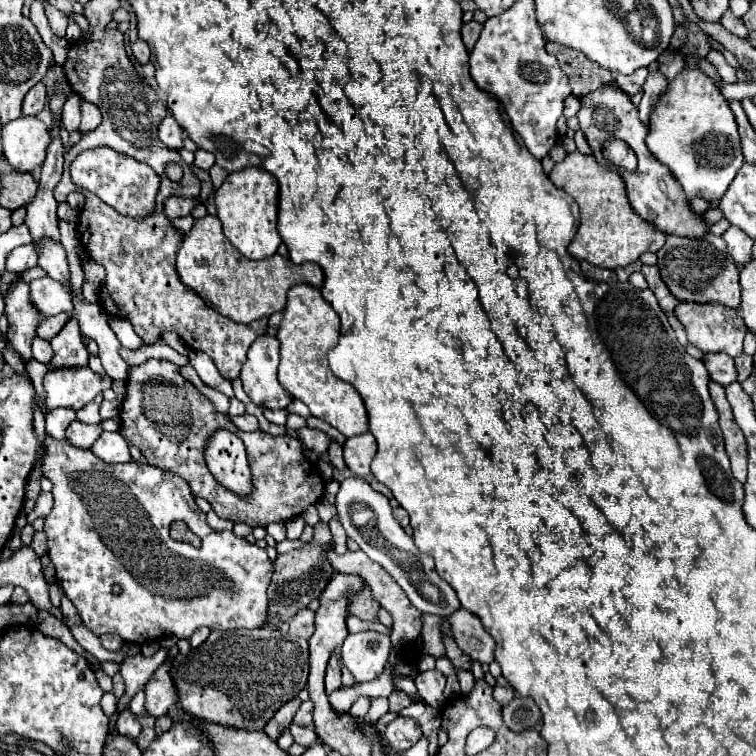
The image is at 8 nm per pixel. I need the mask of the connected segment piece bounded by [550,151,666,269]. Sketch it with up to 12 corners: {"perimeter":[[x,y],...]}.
{"perimeter":[[568,153],[550,181],[580,207],[572,257],[616,269],[666,233],[630,207],[620,173]]}

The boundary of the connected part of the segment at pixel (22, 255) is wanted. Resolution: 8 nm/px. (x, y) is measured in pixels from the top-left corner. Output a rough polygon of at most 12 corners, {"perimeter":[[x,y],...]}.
{"perimeter":[[34,245],[16,247],[6,257],[6,271],[22,273],[38,263]]}

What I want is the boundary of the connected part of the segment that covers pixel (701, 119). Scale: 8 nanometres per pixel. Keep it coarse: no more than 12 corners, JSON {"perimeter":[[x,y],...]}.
{"perimeter":[[682,71],[646,145],[688,201],[722,199],[744,161],[728,101]]}

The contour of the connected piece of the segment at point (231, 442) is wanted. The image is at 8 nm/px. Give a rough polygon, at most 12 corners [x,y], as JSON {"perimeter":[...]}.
{"perimeter":[[216,431],[206,463],[238,497],[252,491],[252,473],[238,435]]}

